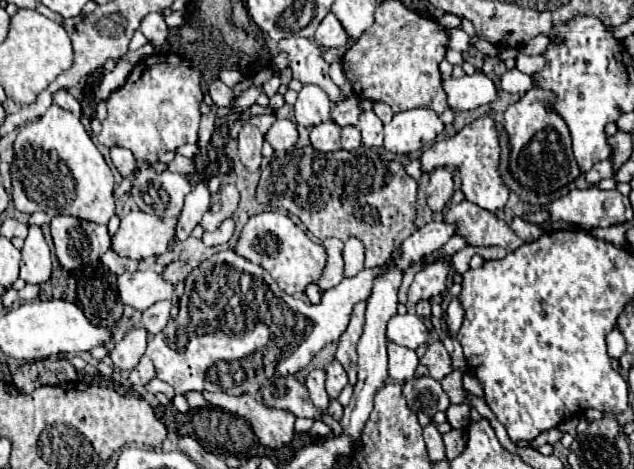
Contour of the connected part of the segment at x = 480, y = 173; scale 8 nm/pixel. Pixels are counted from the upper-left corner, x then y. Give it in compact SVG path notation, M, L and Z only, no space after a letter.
M478 118L470 126L464 126L456 136L426 148L420 158L420 164L422 164L420 168L422 172L430 174L438 166L456 166L460 170L462 184L466 184L466 200L474 202L476 206L488 212L496 212L508 200L508 188L502 184L500 172L498 172L498 156L500 156L500 150L498 150L494 122L490 118Z

